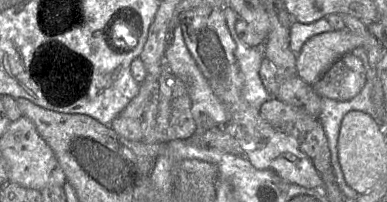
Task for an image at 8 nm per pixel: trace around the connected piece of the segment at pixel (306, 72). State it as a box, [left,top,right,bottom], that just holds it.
[296,29,362,86]

